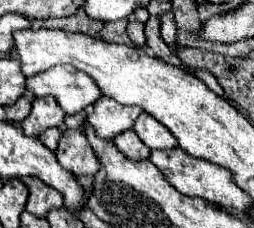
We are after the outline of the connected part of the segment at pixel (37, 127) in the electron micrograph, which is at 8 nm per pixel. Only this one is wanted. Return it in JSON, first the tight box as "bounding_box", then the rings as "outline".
{"bounding_box":[21,96,65,136],"outline":[[[45,96],[45,98],[35,98],[33,100],[33,110],[21,122],[21,126],[23,126],[23,132],[27,136],[39,136],[47,128],[61,126],[63,118],[65,118],[65,112],[57,104],[57,100],[53,96]]]}

